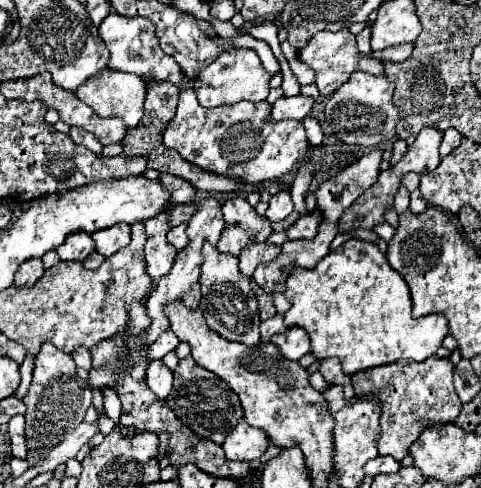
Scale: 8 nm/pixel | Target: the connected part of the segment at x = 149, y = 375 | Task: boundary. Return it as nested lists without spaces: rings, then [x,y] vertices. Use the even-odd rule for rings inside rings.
[[[150,361],[146,369],[146,385],[158,399],[166,399],[172,389],[172,371],[164,367],[162,361]]]

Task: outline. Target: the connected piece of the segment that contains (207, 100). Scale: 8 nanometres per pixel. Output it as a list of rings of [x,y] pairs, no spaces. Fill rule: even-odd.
[[[230,49],[224,51],[216,61],[212,61],[196,79],[194,91],[202,107],[220,107],[220,105],[234,105],[242,99],[246,101],[262,101],[268,97],[270,87],[270,73],[264,69],[258,53],[254,49]]]

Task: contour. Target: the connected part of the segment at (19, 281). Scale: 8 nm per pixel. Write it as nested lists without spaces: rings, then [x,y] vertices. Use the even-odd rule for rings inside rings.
[[[30,259],[24,261],[18,271],[16,271],[16,279],[14,279],[14,287],[24,289],[24,287],[32,287],[40,277],[42,277],[44,269],[42,269],[42,261],[40,259]]]

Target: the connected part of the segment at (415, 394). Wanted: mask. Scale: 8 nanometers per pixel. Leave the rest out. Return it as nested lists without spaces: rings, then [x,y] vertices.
[[[428,357],[422,363],[396,361],[384,367],[373,367],[352,375],[352,385],[357,397],[374,395],[380,400],[380,435],[376,441],[380,455],[390,455],[396,461],[408,455],[410,445],[424,427],[434,423],[450,423],[458,417],[462,401],[452,385],[454,365],[450,359]]]

